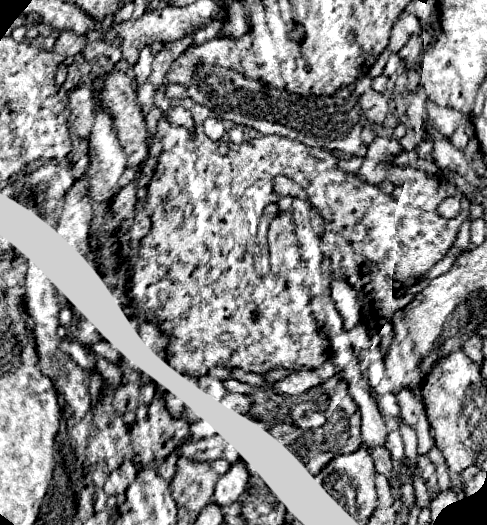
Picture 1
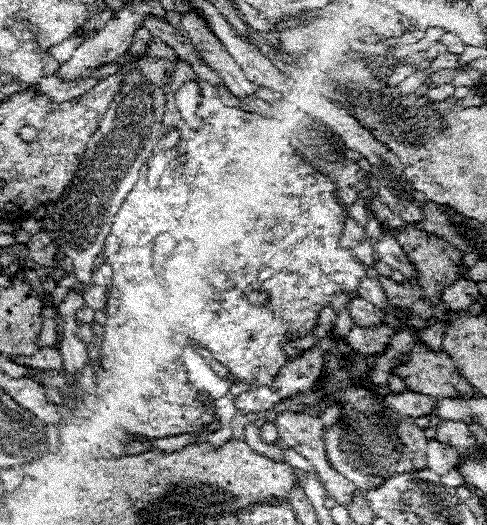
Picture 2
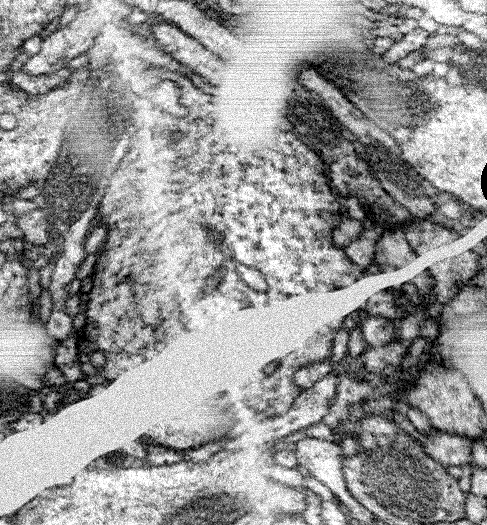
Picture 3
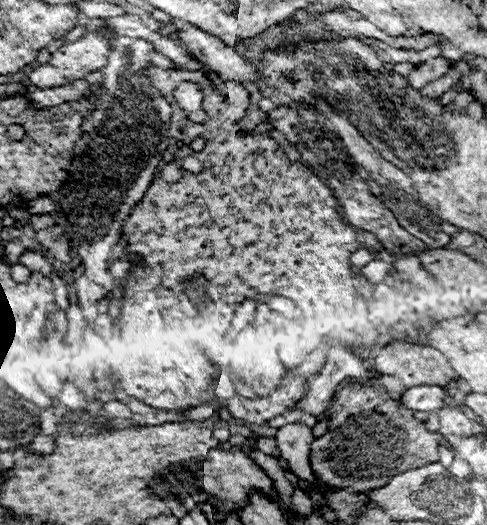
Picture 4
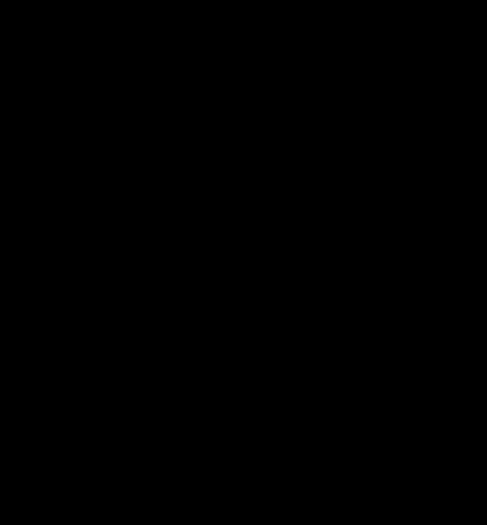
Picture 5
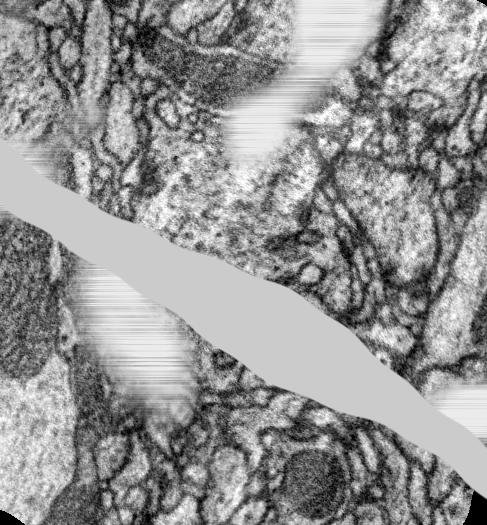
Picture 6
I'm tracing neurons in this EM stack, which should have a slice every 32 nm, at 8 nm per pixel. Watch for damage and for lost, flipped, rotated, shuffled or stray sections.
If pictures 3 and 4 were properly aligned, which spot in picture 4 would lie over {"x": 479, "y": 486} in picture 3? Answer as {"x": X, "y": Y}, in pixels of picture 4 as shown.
{"x": 448, "y": 427}

